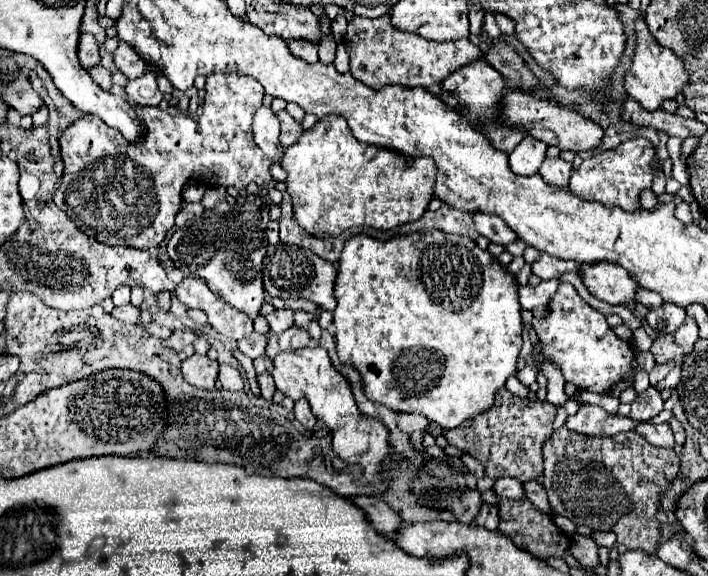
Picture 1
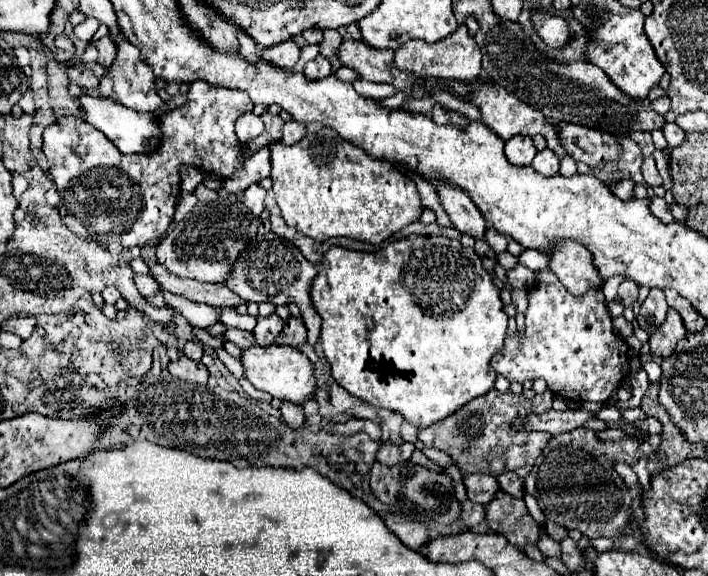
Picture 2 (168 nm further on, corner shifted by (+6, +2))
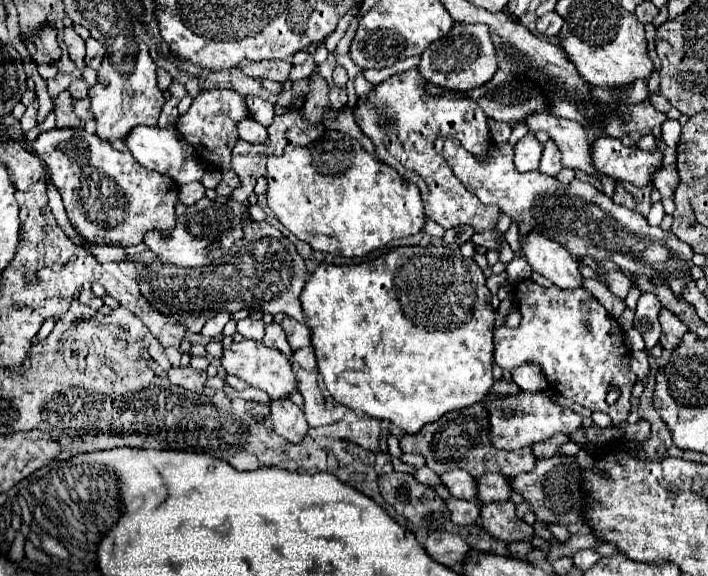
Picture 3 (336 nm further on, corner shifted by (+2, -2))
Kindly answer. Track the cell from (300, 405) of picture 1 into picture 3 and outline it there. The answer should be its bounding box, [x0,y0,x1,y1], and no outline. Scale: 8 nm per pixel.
[270,399,308,443]

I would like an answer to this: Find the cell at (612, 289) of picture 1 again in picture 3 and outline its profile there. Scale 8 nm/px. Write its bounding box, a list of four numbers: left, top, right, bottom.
[520,231,582,289]

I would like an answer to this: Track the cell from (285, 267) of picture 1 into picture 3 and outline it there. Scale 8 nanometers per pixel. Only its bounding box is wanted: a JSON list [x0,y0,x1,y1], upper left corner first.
[138,199,306,333]

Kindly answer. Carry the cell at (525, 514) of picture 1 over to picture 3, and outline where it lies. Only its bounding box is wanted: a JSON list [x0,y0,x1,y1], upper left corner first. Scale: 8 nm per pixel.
[480,501,534,543]

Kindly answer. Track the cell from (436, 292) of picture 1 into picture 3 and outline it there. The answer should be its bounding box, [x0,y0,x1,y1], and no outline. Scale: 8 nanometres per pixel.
[300,247,494,433]

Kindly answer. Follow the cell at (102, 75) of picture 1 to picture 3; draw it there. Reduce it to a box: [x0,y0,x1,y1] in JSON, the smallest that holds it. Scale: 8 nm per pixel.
[68,79,88,99]

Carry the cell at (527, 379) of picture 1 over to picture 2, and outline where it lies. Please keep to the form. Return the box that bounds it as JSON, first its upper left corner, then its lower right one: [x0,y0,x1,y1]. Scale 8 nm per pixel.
[494,283,628,401]

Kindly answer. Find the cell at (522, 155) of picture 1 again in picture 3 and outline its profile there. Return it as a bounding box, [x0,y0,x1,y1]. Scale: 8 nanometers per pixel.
[514,133,542,171]

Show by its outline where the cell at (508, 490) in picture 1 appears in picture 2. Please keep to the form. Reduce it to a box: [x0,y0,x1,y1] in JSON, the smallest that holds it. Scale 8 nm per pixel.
[464,475,500,503]

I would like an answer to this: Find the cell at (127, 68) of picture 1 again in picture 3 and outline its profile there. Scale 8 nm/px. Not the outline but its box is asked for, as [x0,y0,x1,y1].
[86,39,102,69]

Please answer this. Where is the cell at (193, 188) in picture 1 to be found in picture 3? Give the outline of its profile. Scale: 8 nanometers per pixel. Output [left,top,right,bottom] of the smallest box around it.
[126,127,206,185]

